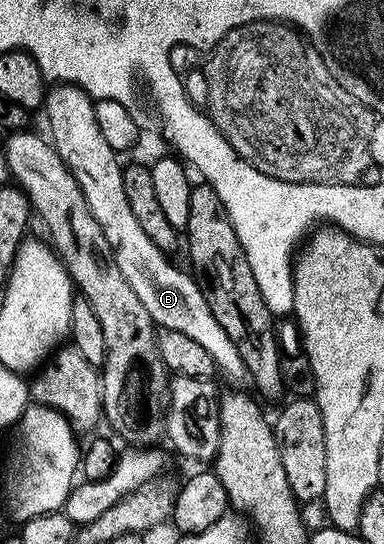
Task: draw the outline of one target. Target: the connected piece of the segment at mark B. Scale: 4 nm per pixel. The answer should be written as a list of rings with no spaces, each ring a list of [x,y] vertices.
[[[59,84],[51,88],[47,92],[44,102],[44,114],[48,117],[50,125],[50,141],[54,149],[64,159],[67,167],[72,171],[74,178],[80,183],[81,189],[84,191],[85,198],[88,199],[88,205],[92,209],[92,213],[96,216],[105,238],[108,239],[110,249],[113,251],[117,266],[120,273],[124,275],[125,281],[132,287],[132,291],[140,298],[140,303],[147,308],[149,317],[164,331],[180,332],[186,337],[196,341],[198,345],[202,345],[213,361],[215,361],[217,370],[220,375],[224,375],[228,384],[233,388],[240,389],[244,387],[244,383],[249,382],[249,373],[246,364],[231,337],[224,332],[220,323],[211,311],[210,304],[206,299],[206,294],[199,287],[197,280],[187,271],[184,272],[174,266],[175,262],[162,253],[152,239],[145,234],[144,229],[140,227],[140,223],[136,220],[136,215],[132,211],[132,207],[128,204],[128,197],[124,192],[123,183],[123,164],[120,163],[117,150],[113,149],[104,137],[103,131],[99,127],[99,121],[96,119],[95,111],[97,106],[93,98],[87,95],[81,88],[75,85]]]

